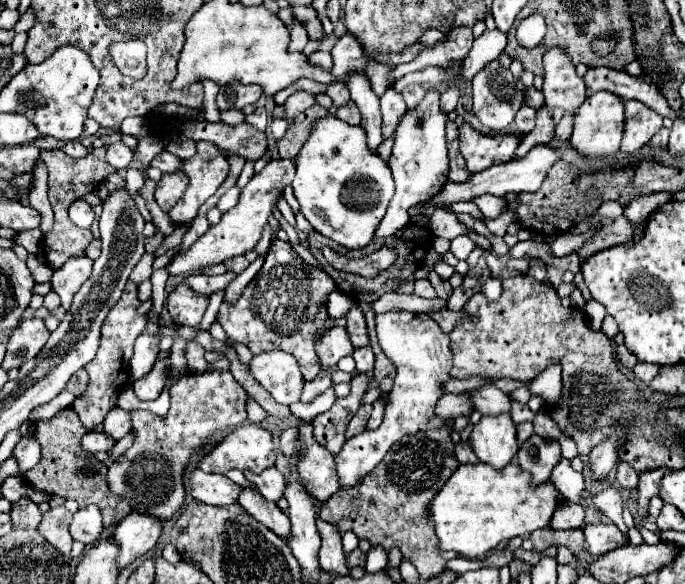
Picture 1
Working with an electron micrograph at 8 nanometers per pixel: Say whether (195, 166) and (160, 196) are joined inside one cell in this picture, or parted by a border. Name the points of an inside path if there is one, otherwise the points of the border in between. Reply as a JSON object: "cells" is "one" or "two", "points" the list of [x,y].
{"cells":"two","points":[[169,212],[182,198],[182,195],[188,188],[188,176],[185,176],[185,173],[180,170]]}

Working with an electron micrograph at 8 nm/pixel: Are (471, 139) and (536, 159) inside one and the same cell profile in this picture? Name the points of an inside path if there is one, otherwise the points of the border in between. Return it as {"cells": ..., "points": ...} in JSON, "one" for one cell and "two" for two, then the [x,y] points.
{"cells":"two","points":[[473,174],[479,173],[480,171],[484,171],[484,169],[492,167],[492,165],[507,163],[508,161],[511,161],[514,158]]}

